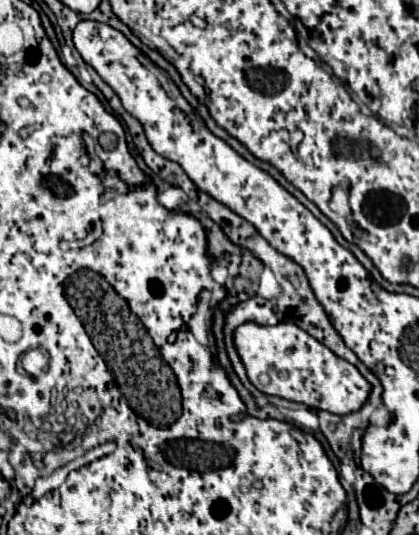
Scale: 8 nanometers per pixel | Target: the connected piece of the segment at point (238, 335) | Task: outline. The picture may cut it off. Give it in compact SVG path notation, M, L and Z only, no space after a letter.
M243 322L233 332L233 344L247 370L247 378L263 394L301 402L333 414L355 412L369 396L371 386L355 366L337 358L305 330L293 326L293 322L281 322L281 326Z

